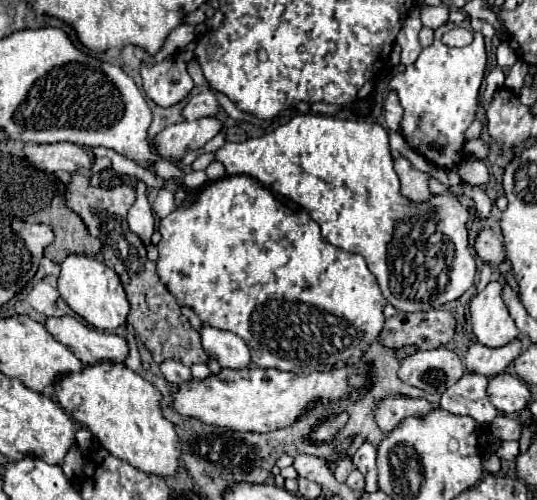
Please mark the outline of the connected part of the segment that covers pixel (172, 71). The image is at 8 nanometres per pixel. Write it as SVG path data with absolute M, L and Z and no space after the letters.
M176 56L166 58L164 62L152 66L142 64L140 74L148 98L152 98L158 106L164 108L178 104L194 88L194 82L186 72L186 62L182 60L182 72L180 72Z

